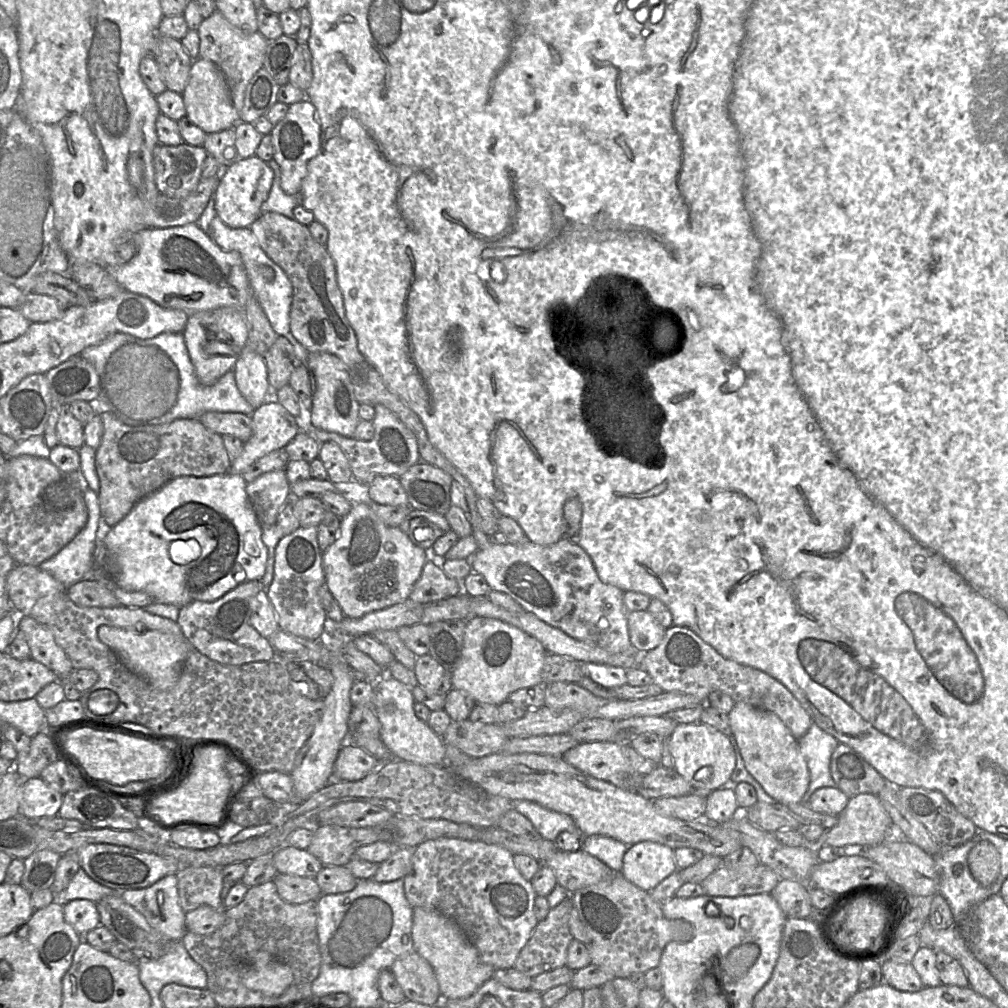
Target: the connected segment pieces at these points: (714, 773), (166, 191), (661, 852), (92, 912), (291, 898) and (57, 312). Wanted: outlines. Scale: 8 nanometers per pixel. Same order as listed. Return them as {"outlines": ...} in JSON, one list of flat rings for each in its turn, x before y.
{"outlines":[[[701,722,677,723,667,746,674,759,675,770,693,787,694,792,708,795,710,792,731,784,736,766,735,750,728,736]],[[158,144,153,150,153,166,159,193,171,198,188,196,201,180,207,156,202,146]],[[642,841,629,846,623,858,621,874,638,888,651,892,677,870,671,847]],[[74,899,63,905,64,919,80,935,100,925,97,903,87,899]],[[278,873,273,882,282,900,290,904,303,904,323,895,315,878]],[[26,293,24,302,17,308,31,323,50,322,62,318,66,307,49,295]]]}

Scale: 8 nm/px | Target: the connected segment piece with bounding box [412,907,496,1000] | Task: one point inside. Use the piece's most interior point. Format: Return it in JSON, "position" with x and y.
{"position":[459,971]}

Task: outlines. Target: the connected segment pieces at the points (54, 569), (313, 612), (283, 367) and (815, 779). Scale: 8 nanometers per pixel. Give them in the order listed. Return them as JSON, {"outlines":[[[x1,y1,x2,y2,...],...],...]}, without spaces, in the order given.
{"outlines":[[[84,487,83,496,88,512,88,519,85,527,57,554,38,565,41,570,53,576,66,589,83,579,99,577,99,568,94,566,96,537,98,543,102,542,110,529,105,527,102,523,98,494,88,487]],[[317,526,299,527,284,536,275,548,274,576,267,589,279,629,310,640,320,640,328,633,329,624,318,591,325,583,322,551,317,539]],[[278,336,264,357,271,391,277,391,289,383,292,372,302,364,285,337]],[[812,722,807,733,799,739,799,743,810,773,809,787,801,803,809,806,810,797,817,789,836,787,830,772,830,761,840,742]]]}

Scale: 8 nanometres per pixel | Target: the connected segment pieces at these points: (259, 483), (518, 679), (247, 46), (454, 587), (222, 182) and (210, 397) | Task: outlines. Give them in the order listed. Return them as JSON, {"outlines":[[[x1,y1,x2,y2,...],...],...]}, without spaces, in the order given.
{"outlines":[[[285,469,264,473,247,483,246,494,260,525,274,525,280,510,292,498]],[[473,617,466,621,462,656,458,666,451,672,452,686,455,689,463,690,471,694,471,696,474,698,476,703,488,703,488,704,500,705,504,701,508,700,508,697,512,692,518,689,531,687,538,684,543,684,542,669,546,655,547,655,547,651,545,650,541,642,538,641,533,636,522,631,521,629,498,619,486,618,486,617]],[[215,10,197,29,199,57,213,62,225,76,231,102,238,113,243,108,245,91,252,77,263,67,267,39,258,31,246,33,232,25,221,12]],[[429,558,408,599,425,605,456,596,461,592,462,583,446,576,439,560]],[[255,155,238,158,228,168,223,168,215,191,214,208,217,216,230,228,250,227,261,215,261,206,268,198,273,178,273,170]],[[115,333,102,342,85,348,80,354,90,362,99,377,96,405,107,410,130,427,163,425,178,419,198,419,207,412,233,412,252,415,254,408,236,386,234,371,228,371,214,384,202,385,195,373,182,333,161,333,151,339,139,339,125,333]]]}

